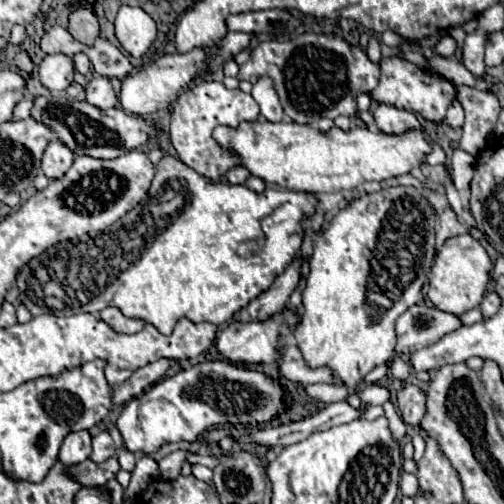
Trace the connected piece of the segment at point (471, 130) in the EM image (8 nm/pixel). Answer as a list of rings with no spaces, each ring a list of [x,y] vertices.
[[[458,85],[456,99],[460,101],[466,113],[466,121],[462,127],[464,133],[458,147],[478,157],[486,149],[486,135],[494,129],[498,121],[500,115],[498,97],[490,91],[478,91],[466,85]]]

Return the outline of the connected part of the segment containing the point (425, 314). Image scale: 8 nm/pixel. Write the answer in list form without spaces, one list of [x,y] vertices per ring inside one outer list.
[[[414,305],[406,309],[404,315],[398,319],[398,353],[412,353],[414,349],[428,347],[440,337],[456,331],[462,327],[460,317],[452,313],[444,313],[436,307],[426,307],[426,305]]]

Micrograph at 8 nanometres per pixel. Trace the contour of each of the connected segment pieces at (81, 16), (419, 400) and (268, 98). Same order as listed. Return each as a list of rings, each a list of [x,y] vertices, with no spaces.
[[[76,7],[68,15],[68,31],[74,39],[78,39],[84,45],[92,45],[98,37],[98,17],[92,7]]]
[[[404,383],[396,399],[398,399],[398,409],[402,413],[404,423],[416,427],[426,413],[426,395],[416,385]]]
[[[262,77],[260,81],[254,83],[252,97],[256,99],[256,103],[258,103],[260,113],[262,113],[264,119],[268,119],[268,121],[282,121],[284,109],[280,105],[278,93],[276,93],[270,77]]]

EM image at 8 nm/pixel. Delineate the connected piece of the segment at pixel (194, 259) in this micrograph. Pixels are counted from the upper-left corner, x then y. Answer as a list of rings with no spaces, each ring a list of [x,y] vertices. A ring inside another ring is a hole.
[[[164,155],[162,161],[156,165],[156,175],[154,175],[152,187],[148,191],[148,203],[146,205],[140,203],[134,211],[130,211],[114,227],[108,227],[102,233],[98,233],[94,237],[94,241],[84,241],[84,243],[62,241],[62,243],[56,243],[50,249],[46,249],[42,255],[32,257],[32,261],[28,261],[28,265],[24,265],[20,269],[20,275],[16,277],[18,303],[22,303],[34,317],[48,315],[48,313],[54,313],[58,317],[76,315],[76,313],[100,313],[104,307],[112,305],[112,307],[118,307],[130,319],[140,319],[148,325],[154,325],[164,335],[170,335],[176,321],[180,321],[180,319],[190,319],[192,323],[208,321],[208,323],[214,323],[214,325],[230,321],[234,313],[244,309],[254,297],[258,297],[262,291],[266,291],[272,285],[274,277],[278,277],[286,269],[286,265],[296,257],[296,253],[300,251],[300,245],[302,245],[302,235],[304,235],[300,221],[302,221],[304,215],[314,215],[314,211],[316,211],[316,199],[314,199],[312,193],[298,193],[298,191],[288,191],[288,189],[266,187],[266,191],[262,195],[258,195],[258,193],[254,193],[254,191],[250,191],[248,187],[242,187],[242,185],[234,185],[234,193],[232,193],[230,187],[232,185],[226,183],[226,181],[210,183],[202,175],[198,175],[194,169],[184,165],[178,157]]]

